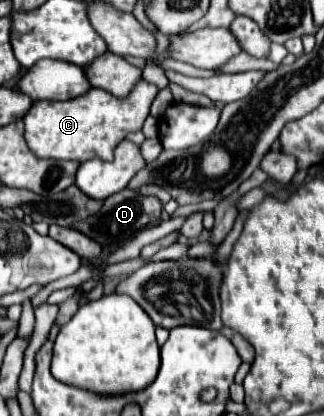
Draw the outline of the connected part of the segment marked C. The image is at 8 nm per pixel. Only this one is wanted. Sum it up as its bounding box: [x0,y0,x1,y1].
[24,79,158,161]

